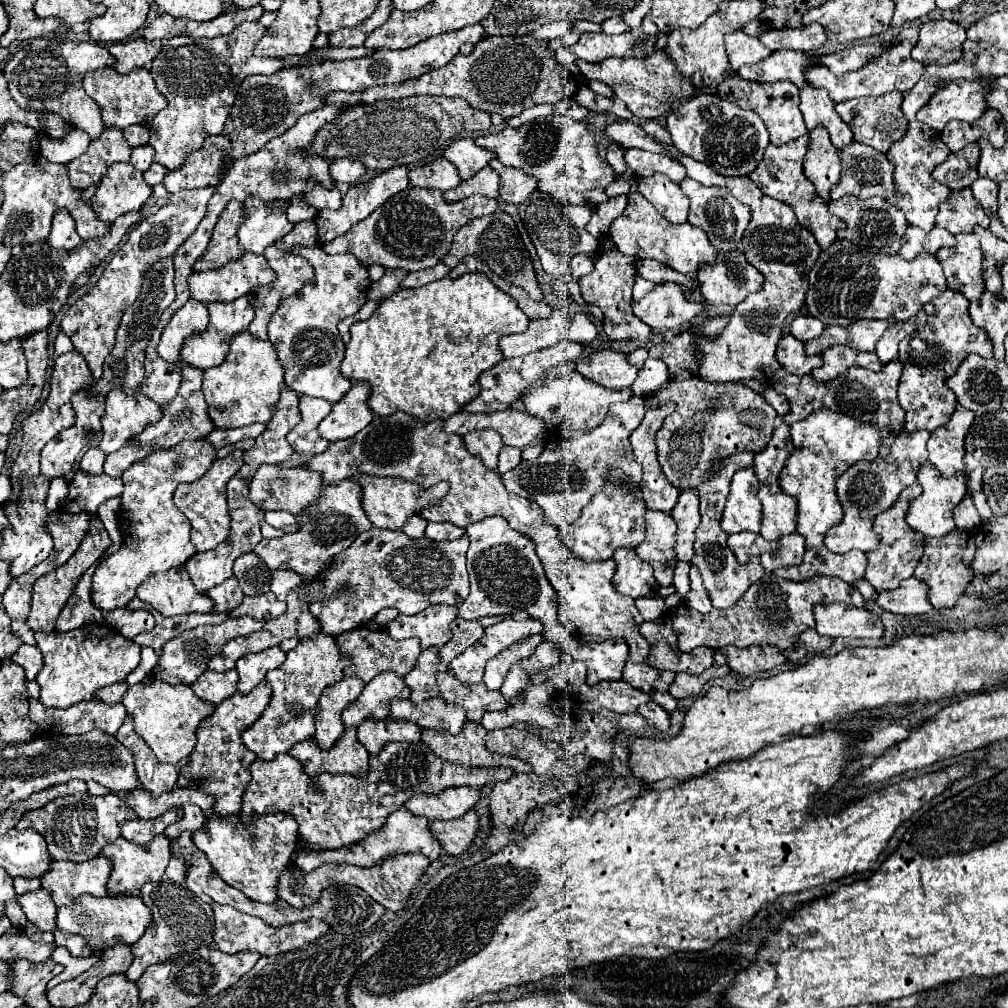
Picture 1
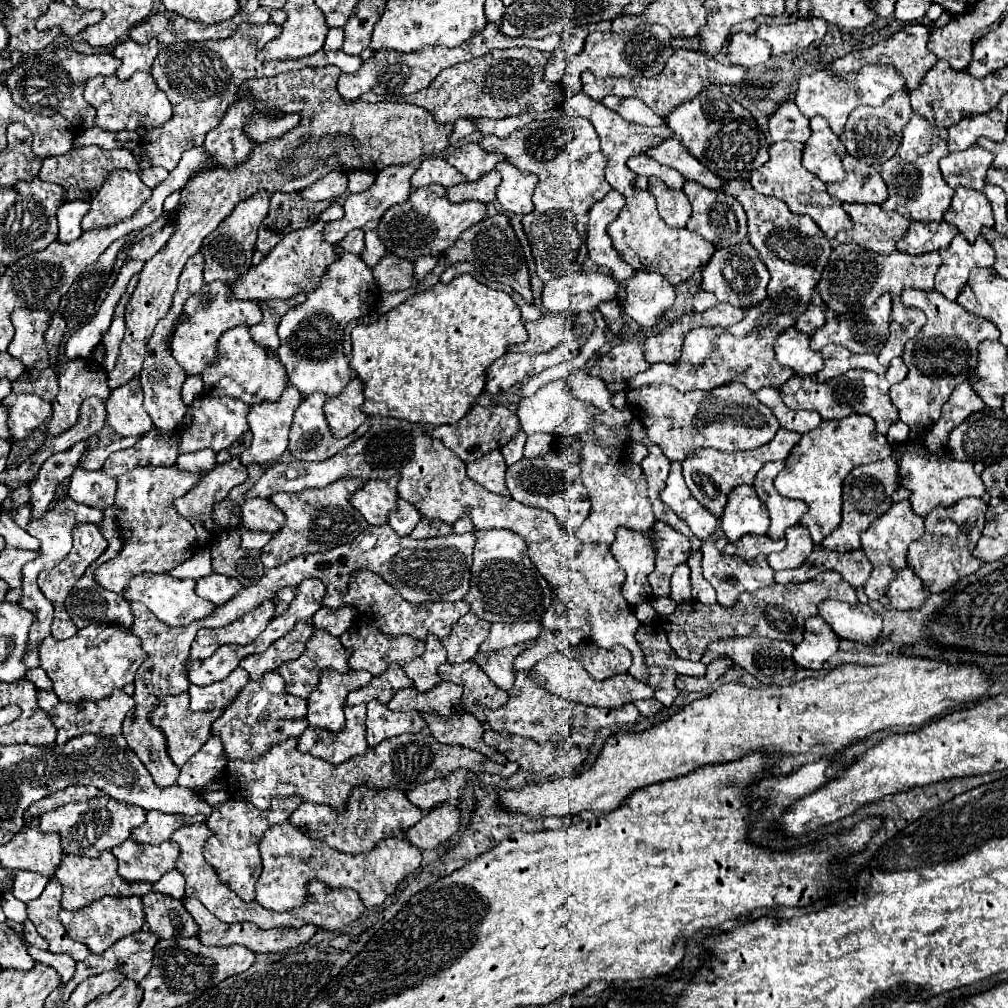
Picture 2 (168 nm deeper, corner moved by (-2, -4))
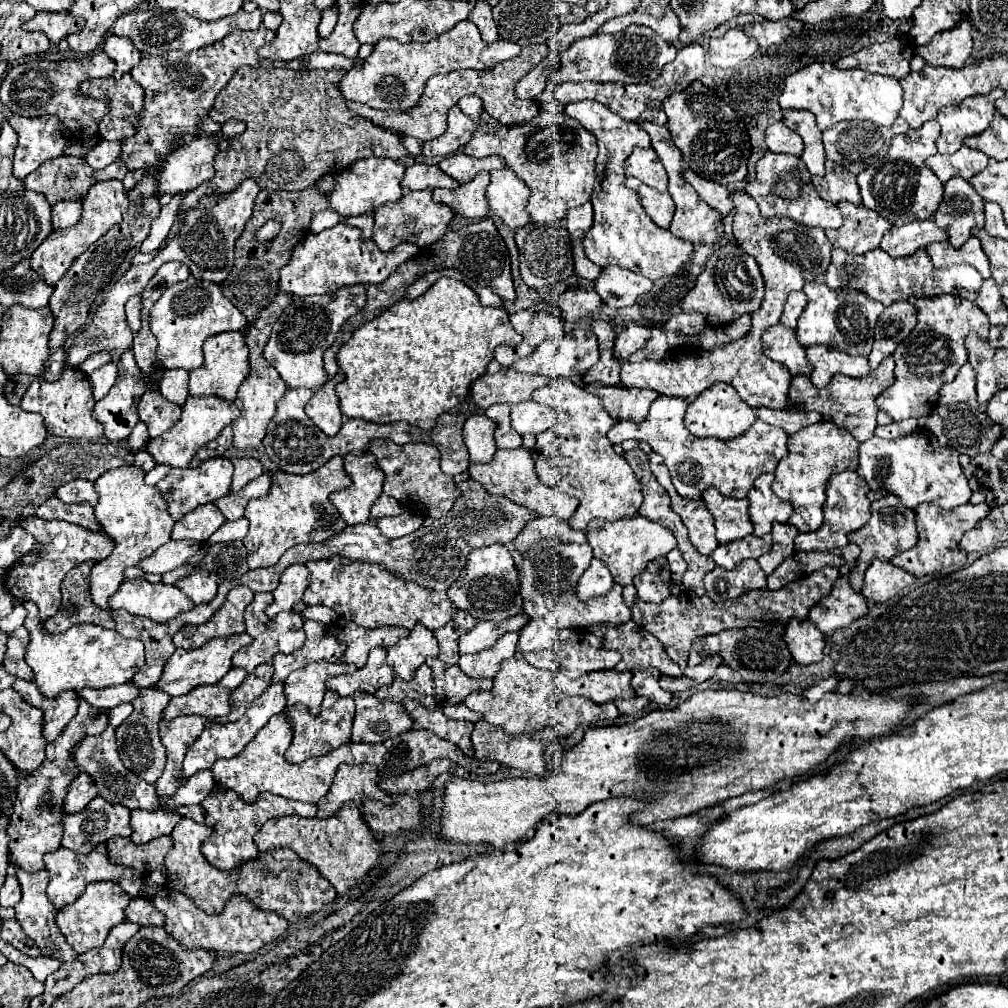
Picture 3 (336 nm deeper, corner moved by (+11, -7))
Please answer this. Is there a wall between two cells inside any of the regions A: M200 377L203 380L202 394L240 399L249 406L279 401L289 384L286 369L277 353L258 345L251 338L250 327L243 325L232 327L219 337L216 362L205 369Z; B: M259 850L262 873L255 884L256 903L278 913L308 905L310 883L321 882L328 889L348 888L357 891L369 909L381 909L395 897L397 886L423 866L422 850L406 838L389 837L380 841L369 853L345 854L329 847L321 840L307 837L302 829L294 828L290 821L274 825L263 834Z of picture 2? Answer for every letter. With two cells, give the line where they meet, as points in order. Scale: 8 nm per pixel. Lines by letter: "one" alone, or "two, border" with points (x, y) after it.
A: one
B: one

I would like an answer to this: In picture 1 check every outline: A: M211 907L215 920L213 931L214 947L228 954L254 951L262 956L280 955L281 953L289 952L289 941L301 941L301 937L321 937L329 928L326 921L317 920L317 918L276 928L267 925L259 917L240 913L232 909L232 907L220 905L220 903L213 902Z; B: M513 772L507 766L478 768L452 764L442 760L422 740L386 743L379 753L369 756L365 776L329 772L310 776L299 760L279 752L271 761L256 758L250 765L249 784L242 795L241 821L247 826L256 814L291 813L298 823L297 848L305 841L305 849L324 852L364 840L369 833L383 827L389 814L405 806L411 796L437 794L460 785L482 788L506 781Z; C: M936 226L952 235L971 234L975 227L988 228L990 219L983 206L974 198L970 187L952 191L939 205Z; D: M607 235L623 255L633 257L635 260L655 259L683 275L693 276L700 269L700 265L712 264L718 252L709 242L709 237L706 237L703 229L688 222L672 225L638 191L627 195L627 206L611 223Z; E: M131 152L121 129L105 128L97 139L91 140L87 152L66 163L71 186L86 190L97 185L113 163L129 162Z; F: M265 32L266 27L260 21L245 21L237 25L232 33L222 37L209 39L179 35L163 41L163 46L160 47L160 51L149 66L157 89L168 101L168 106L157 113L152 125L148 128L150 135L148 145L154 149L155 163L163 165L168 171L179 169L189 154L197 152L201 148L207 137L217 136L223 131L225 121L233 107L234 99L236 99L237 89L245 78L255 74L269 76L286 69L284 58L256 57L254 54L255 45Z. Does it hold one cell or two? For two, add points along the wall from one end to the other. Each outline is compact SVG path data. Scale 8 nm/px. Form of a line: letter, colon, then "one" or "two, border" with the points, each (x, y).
A: one
B: one
C: one
D: one
E: one
F: one

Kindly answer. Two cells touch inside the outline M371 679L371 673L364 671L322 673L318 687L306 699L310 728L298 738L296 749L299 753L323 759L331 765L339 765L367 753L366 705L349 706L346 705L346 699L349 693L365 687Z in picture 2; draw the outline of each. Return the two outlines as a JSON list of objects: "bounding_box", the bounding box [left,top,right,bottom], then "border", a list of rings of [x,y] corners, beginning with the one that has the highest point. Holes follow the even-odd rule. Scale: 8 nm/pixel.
[{"bounding_box":[306,671,371,732],"border":[[[364,671],[322,673],[318,687],[306,699],[310,729],[341,732],[345,728],[344,709],[349,693],[365,687],[371,679],[371,673]]]},{"bounding_box":[296,705,367,765],"border":[[[366,705],[344,709],[345,728],[339,733],[306,729],[298,738],[296,749],[301,754],[323,759],[331,765],[339,765],[351,758],[367,753]]]}]

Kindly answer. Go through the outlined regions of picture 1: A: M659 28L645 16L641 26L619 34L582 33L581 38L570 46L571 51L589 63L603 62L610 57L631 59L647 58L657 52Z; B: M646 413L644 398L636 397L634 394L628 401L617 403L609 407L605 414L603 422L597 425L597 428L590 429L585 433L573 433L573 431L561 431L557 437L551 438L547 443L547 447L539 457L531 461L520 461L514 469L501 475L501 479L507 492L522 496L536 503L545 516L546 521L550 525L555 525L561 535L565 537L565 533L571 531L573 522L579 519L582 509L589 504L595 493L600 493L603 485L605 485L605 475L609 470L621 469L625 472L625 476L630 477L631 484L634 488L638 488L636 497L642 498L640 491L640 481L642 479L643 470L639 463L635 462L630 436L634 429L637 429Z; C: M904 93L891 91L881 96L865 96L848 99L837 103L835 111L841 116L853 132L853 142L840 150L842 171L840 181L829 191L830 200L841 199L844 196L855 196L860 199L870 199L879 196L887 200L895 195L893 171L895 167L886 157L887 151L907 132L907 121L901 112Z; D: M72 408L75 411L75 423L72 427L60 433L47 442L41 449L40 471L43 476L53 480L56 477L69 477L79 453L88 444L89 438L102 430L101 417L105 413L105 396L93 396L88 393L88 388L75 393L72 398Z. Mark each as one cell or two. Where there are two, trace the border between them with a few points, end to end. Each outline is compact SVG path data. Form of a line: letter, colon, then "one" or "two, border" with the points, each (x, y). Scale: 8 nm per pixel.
A: one
B: one
C: two, border (853, 142), (868, 144), (885, 154)
D: one

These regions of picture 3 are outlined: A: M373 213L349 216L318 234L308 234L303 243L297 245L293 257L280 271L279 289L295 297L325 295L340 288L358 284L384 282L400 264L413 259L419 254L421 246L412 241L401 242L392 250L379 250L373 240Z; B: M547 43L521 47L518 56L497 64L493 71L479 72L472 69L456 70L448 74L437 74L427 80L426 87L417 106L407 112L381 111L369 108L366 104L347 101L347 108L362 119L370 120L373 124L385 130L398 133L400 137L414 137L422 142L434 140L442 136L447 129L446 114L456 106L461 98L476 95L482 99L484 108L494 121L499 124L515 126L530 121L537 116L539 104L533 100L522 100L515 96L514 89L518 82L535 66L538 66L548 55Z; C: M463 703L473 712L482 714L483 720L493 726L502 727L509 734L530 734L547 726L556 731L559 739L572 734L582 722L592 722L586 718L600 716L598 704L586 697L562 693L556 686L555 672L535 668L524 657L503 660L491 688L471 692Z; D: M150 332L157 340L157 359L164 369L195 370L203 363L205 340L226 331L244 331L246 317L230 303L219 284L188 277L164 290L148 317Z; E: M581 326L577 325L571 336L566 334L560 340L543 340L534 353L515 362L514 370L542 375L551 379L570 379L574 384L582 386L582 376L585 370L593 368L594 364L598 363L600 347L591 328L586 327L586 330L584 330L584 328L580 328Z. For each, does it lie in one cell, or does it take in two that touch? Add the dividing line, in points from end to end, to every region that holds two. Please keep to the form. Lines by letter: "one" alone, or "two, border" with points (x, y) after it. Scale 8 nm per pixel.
A: two, border (341, 222), (355, 226), (366, 239), (372, 239)
B: one
C: one
D: one
E: one

